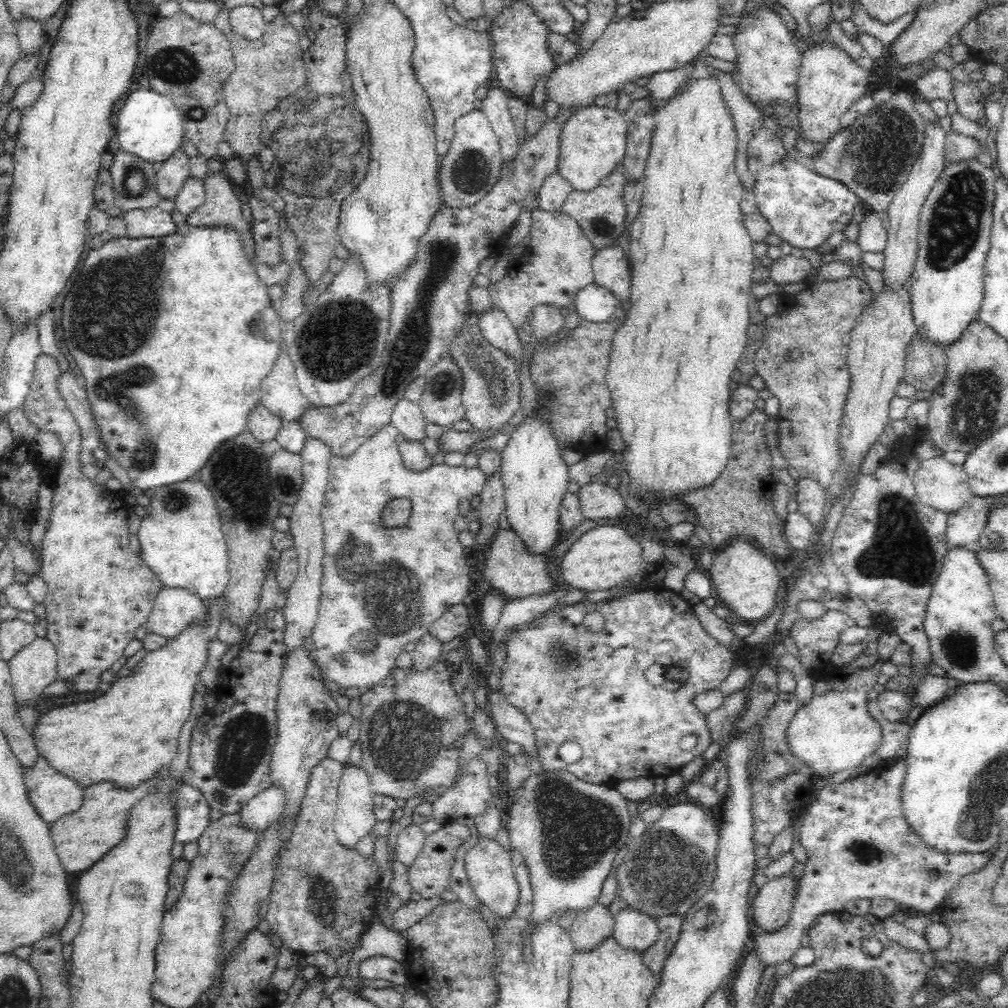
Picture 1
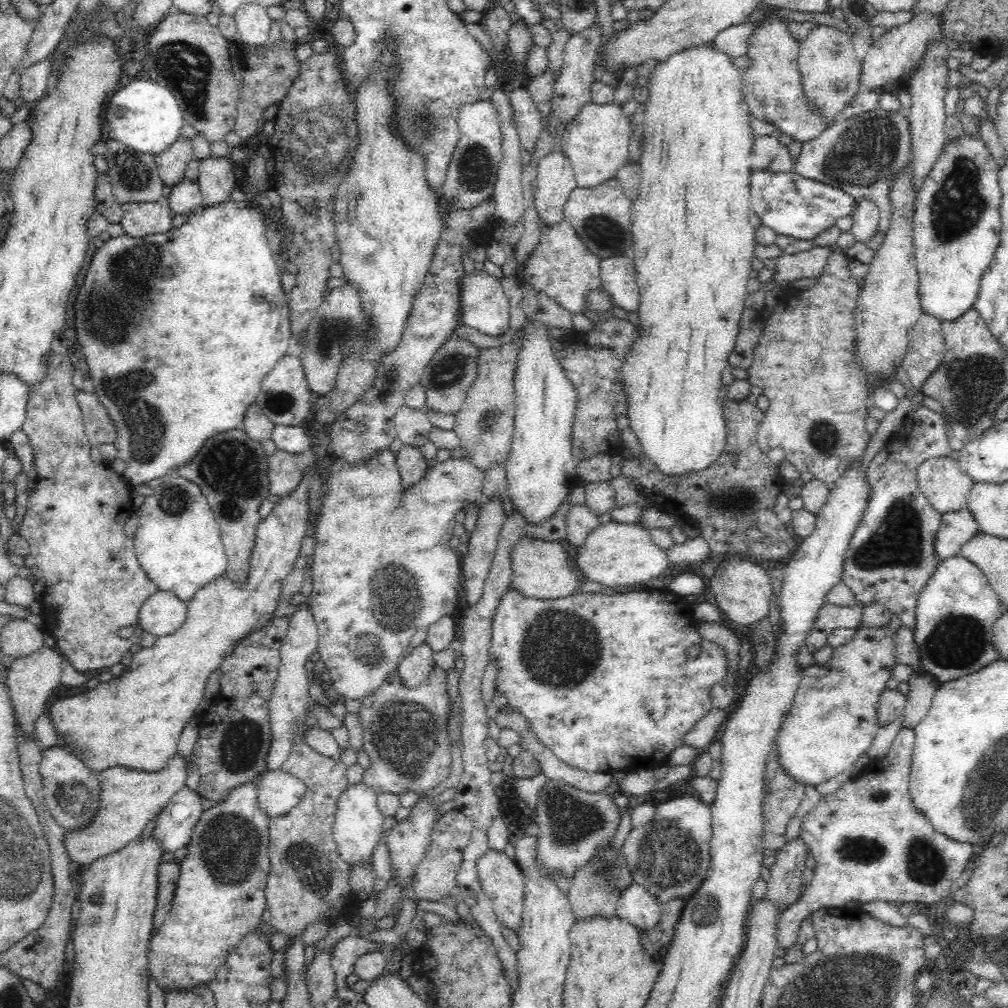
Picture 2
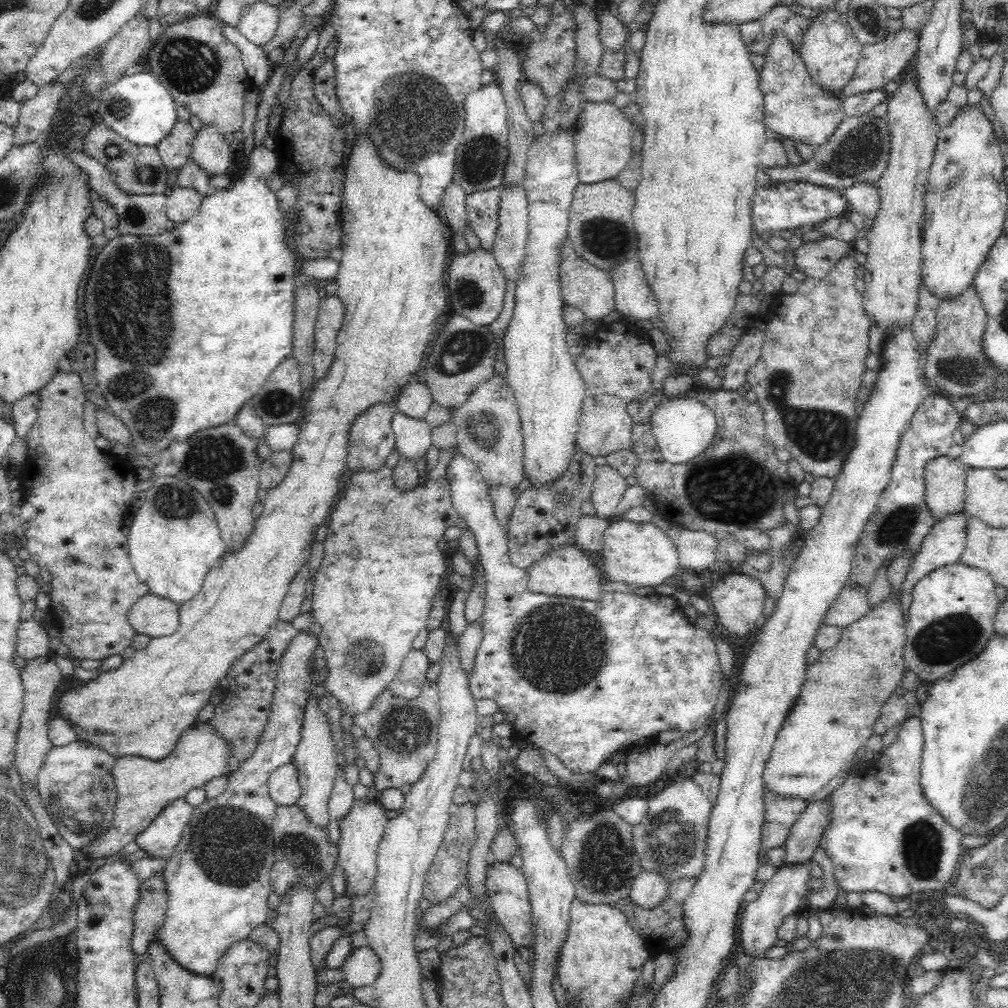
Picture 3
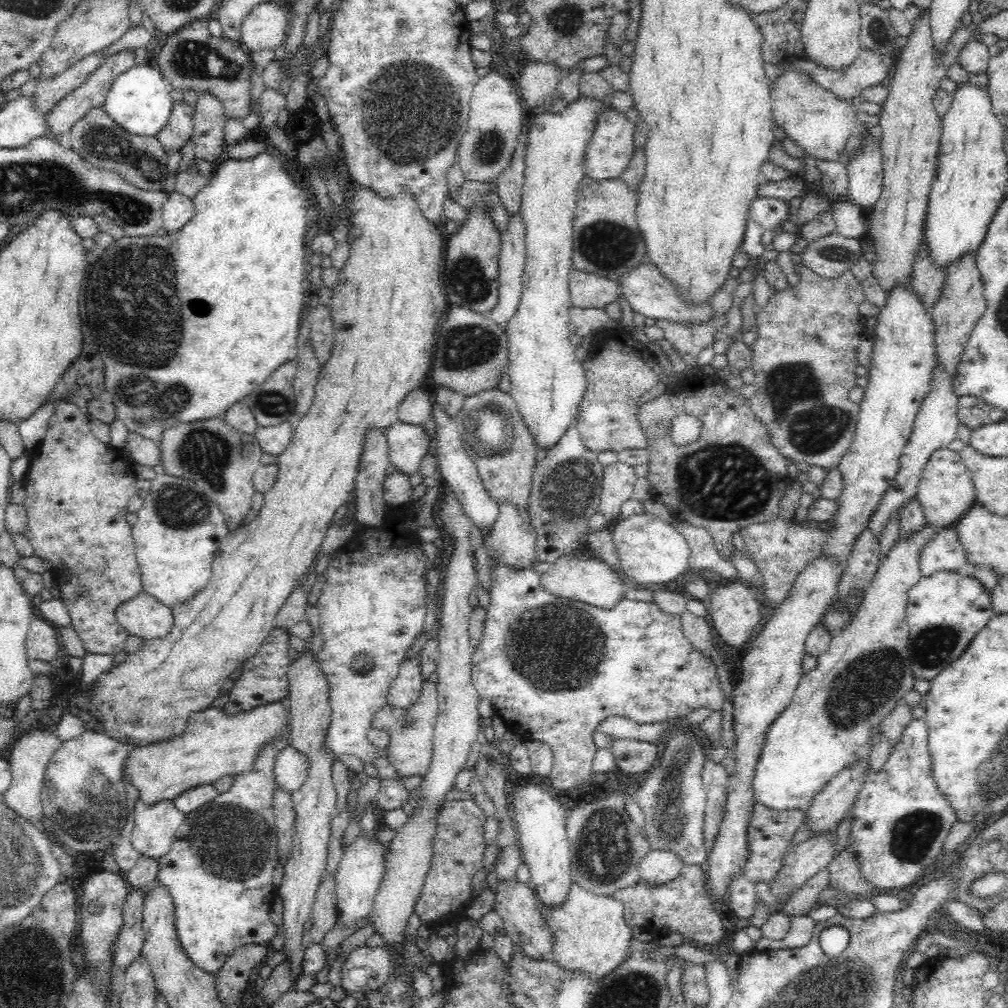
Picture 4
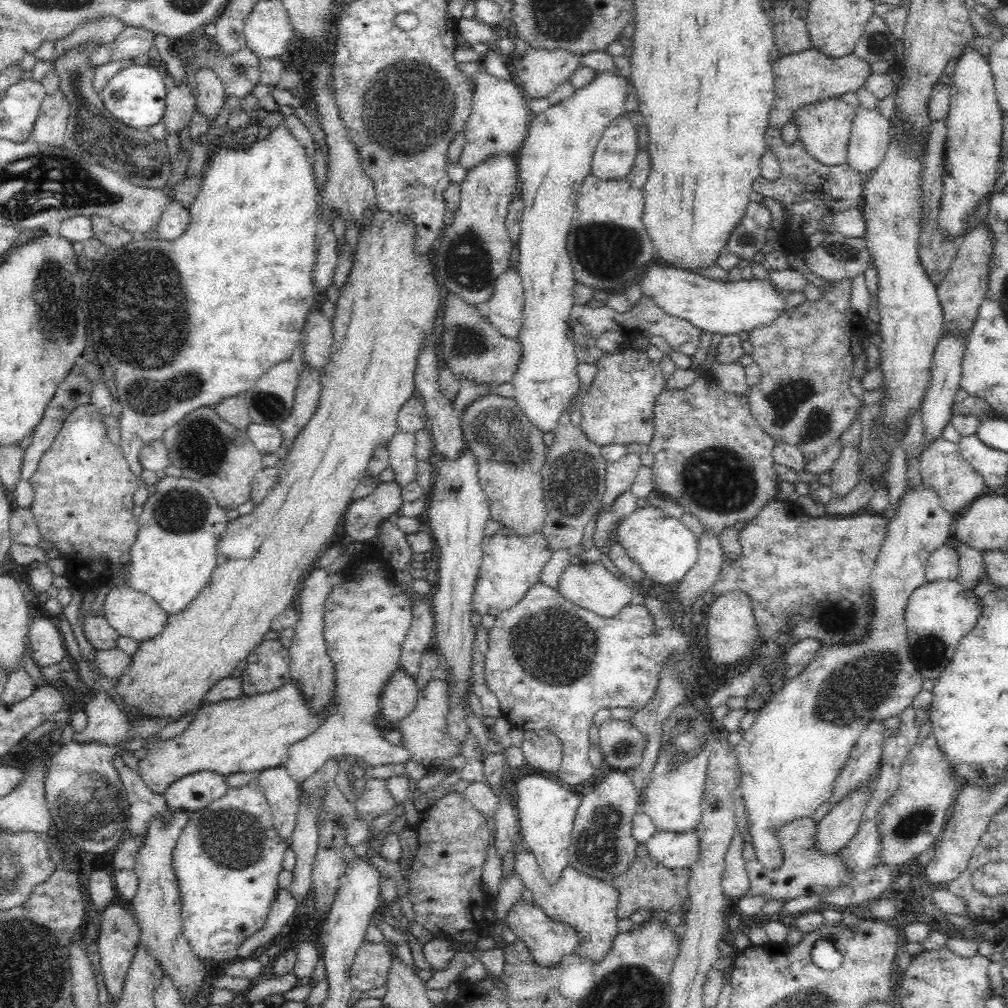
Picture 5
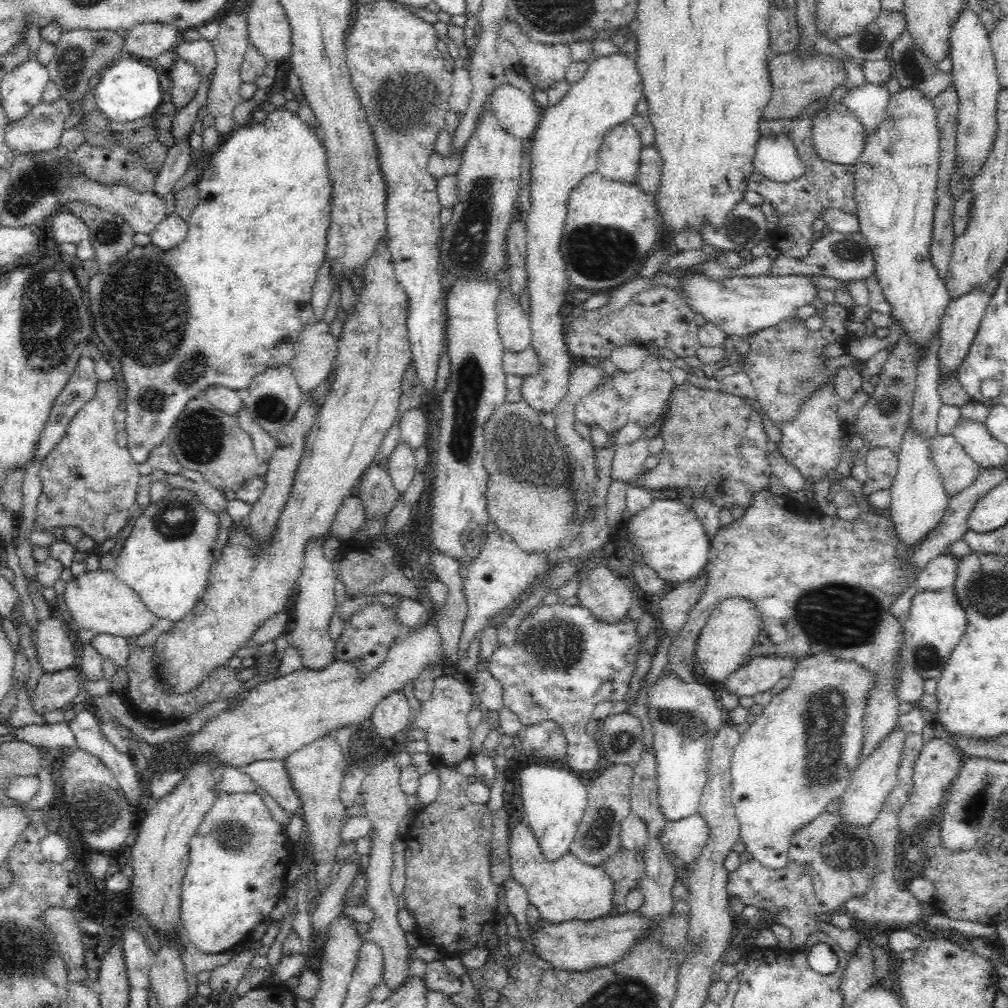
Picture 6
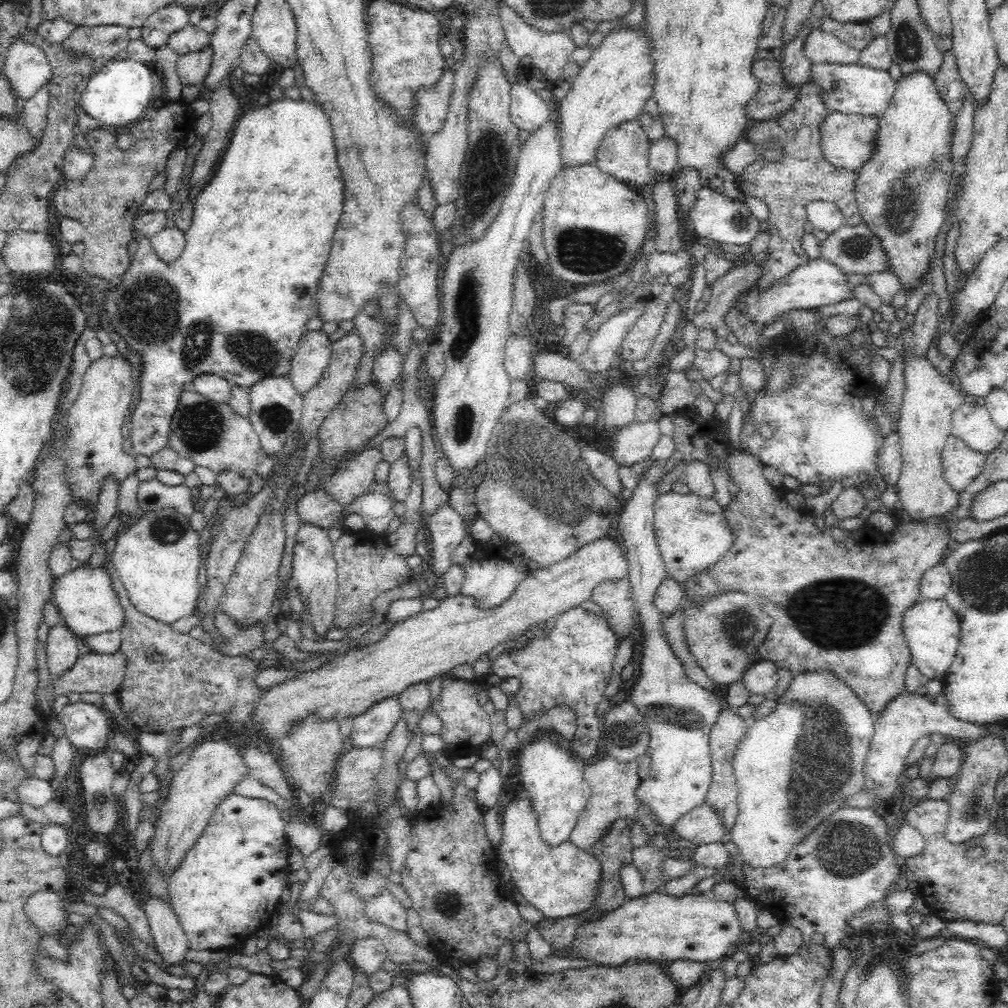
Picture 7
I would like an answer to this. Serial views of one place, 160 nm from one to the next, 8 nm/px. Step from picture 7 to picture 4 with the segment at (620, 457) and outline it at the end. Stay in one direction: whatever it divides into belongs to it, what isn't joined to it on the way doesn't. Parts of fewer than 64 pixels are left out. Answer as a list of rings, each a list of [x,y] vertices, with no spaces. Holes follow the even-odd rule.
[[[619,460],[603,471],[599,511],[604,523],[614,523],[619,517],[622,504],[633,494],[637,475],[634,466]]]

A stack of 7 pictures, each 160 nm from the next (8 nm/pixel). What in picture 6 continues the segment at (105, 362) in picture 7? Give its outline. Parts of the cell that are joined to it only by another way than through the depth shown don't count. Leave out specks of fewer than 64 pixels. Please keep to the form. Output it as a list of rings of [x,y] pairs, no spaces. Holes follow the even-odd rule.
[[[114,378],[108,381],[98,379],[94,398],[78,410],[65,436],[46,455],[39,472],[42,487],[35,518],[39,528],[52,530],[55,526],[78,526],[83,534],[92,536],[98,543],[120,533],[130,514],[134,519],[141,514],[142,510],[136,504],[136,489],[141,476],[138,463],[132,458],[129,449],[118,443],[115,428],[114,413],[120,403],[117,381]]]

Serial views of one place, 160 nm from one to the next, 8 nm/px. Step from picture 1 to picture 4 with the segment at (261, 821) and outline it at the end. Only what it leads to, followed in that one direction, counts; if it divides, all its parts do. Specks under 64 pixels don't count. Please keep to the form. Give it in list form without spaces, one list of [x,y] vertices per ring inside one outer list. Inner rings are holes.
[[[288,744],[275,756],[275,782],[286,792],[293,793],[306,782],[309,766],[309,758]]]

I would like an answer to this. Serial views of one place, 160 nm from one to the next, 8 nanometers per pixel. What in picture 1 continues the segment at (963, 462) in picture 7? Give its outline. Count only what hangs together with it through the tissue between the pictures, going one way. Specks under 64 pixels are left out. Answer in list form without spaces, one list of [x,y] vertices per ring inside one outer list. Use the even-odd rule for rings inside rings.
[[[940,455],[921,461],[913,481],[918,499],[924,505],[930,506],[936,511],[956,512],[975,497],[968,485],[968,475],[963,466],[952,464]]]

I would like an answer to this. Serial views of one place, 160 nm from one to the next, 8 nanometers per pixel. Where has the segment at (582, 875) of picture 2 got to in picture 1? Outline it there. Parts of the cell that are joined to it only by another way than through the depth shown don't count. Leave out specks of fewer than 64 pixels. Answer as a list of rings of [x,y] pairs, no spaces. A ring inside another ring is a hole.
[[[598,901],[587,910],[578,910],[574,914],[576,916],[569,927],[569,935],[576,950],[590,950],[613,933],[614,916],[608,906]]]

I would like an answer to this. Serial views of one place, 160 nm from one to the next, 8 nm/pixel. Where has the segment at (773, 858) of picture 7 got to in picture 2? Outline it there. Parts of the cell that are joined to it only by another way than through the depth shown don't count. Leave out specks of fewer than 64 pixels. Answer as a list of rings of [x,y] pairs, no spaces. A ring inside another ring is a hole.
[[[889,624],[860,626],[852,639],[833,649],[827,663],[802,668],[796,696],[775,738],[776,760],[784,773],[804,783],[804,786],[816,787],[836,774],[851,769],[858,757],[868,750],[880,725],[877,719],[879,698],[887,689],[886,682],[893,678],[892,669],[897,663],[895,646],[896,633],[889,631]]]

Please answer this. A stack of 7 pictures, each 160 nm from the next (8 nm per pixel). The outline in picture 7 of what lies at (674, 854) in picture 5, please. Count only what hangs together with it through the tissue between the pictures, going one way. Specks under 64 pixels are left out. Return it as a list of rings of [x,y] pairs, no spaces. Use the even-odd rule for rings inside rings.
[[[702,802],[689,810],[676,821],[673,828],[672,832],[680,838],[694,842],[698,846],[722,844],[731,840],[721,814],[707,802]]]

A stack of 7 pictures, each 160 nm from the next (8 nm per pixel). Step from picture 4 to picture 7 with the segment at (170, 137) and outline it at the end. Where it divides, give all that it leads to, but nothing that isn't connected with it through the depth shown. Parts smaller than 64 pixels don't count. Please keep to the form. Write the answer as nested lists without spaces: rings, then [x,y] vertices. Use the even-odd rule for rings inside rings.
[[[206,44],[202,50],[194,50],[194,52],[179,55],[177,73],[183,86],[204,82],[208,72],[210,72],[212,57],[211,44]]]

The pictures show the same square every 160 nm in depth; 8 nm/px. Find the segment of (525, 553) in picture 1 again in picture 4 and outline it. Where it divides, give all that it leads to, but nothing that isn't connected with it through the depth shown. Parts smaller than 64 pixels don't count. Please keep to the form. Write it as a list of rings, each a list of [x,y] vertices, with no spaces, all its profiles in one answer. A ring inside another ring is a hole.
[[[574,552],[557,558],[551,569],[541,575],[542,586],[557,597],[577,600],[604,610],[614,608],[629,588],[629,583],[618,570],[612,570],[605,562],[596,557],[578,558]]]

